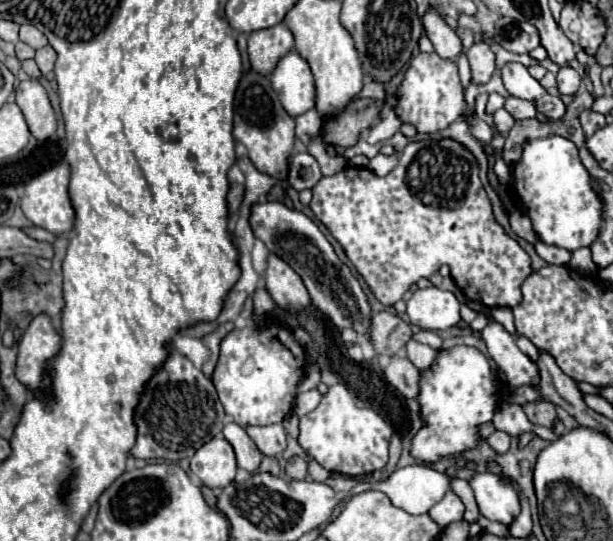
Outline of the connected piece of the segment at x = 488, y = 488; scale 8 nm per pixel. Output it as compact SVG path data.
M474 473L470 487L474 491L478 509L486 519L510 525L520 513L518 493L510 485L510 481L504 481L502 477L492 473Z

